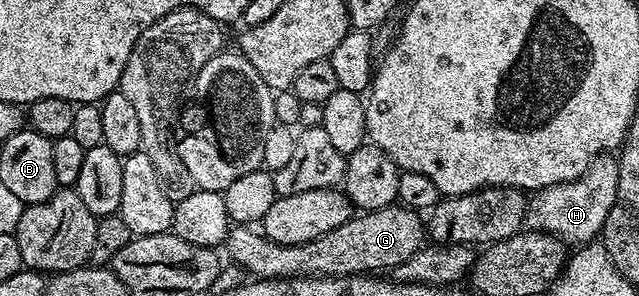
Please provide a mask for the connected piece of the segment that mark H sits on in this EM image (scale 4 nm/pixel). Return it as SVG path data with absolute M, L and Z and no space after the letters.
M613 155L595 158L584 174L566 184L539 188L526 201L525 227L531 232L547 232L558 236L568 246L585 246L597 241L608 218L608 210L616 202L618 189L618 162Z

